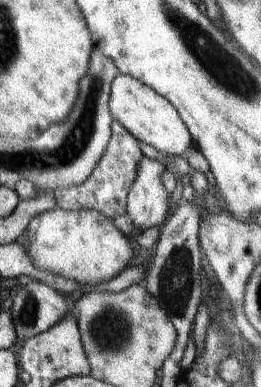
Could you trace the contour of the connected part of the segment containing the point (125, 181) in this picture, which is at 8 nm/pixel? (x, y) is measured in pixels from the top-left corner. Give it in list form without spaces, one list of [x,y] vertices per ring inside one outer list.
[[[116,119],[111,123],[111,139],[107,149],[91,175],[79,185],[59,188],[55,192],[57,206],[67,211],[95,210],[105,216],[119,217],[127,213],[127,194],[133,185],[135,171],[144,155],[139,148],[138,139],[131,135]]]

